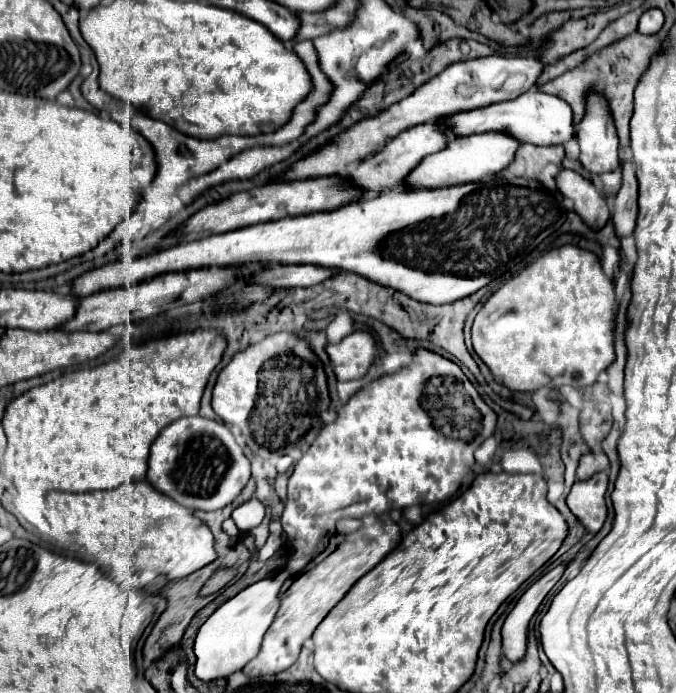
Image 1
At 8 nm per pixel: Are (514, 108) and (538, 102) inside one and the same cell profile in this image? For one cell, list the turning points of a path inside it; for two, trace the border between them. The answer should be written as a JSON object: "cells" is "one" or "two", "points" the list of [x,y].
{"cells":"one","points":[[526,108]]}

